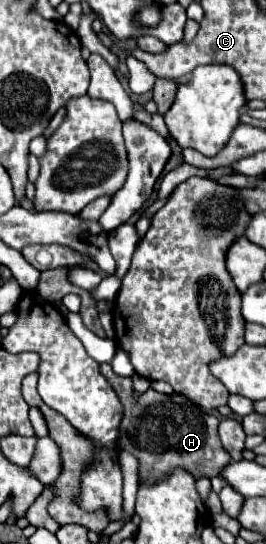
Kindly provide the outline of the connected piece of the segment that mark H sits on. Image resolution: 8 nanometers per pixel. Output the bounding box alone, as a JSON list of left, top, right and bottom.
[110,376,232,480]

